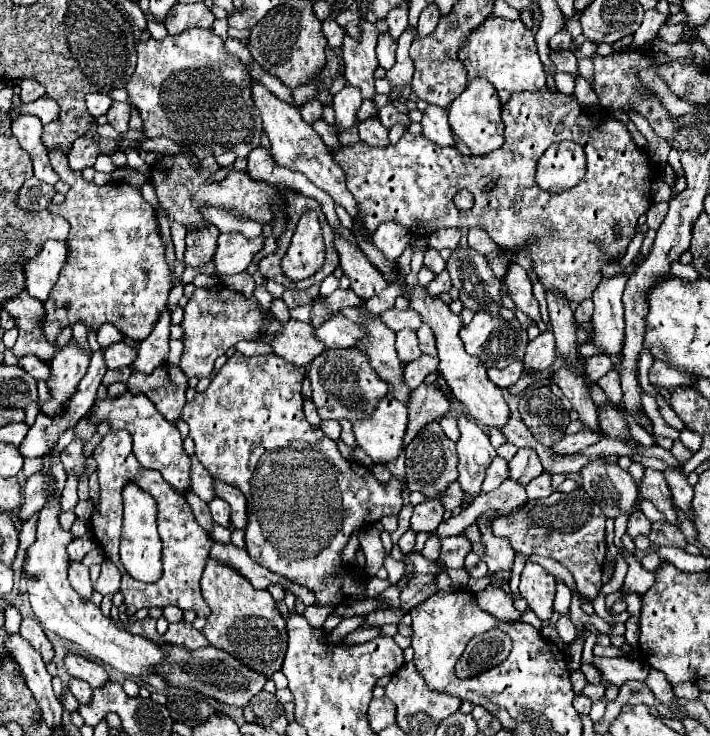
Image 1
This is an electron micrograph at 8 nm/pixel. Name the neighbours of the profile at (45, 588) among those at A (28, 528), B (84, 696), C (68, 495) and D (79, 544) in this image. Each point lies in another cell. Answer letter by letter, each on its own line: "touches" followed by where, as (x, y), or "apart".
A: touches (35, 535)
B: touches (67, 684)
C: touches (59, 504)
D: touches (67, 549)

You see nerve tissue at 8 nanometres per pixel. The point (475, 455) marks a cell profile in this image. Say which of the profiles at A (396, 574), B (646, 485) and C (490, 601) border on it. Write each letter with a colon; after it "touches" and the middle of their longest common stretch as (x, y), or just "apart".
A: apart
B: apart
C: apart

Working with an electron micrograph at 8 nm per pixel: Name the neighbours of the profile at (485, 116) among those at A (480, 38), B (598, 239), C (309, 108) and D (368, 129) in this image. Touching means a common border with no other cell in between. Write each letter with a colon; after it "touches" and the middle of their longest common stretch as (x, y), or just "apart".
A: touches (491, 84)
B: touches (502, 138)
C: apart
D: apart

